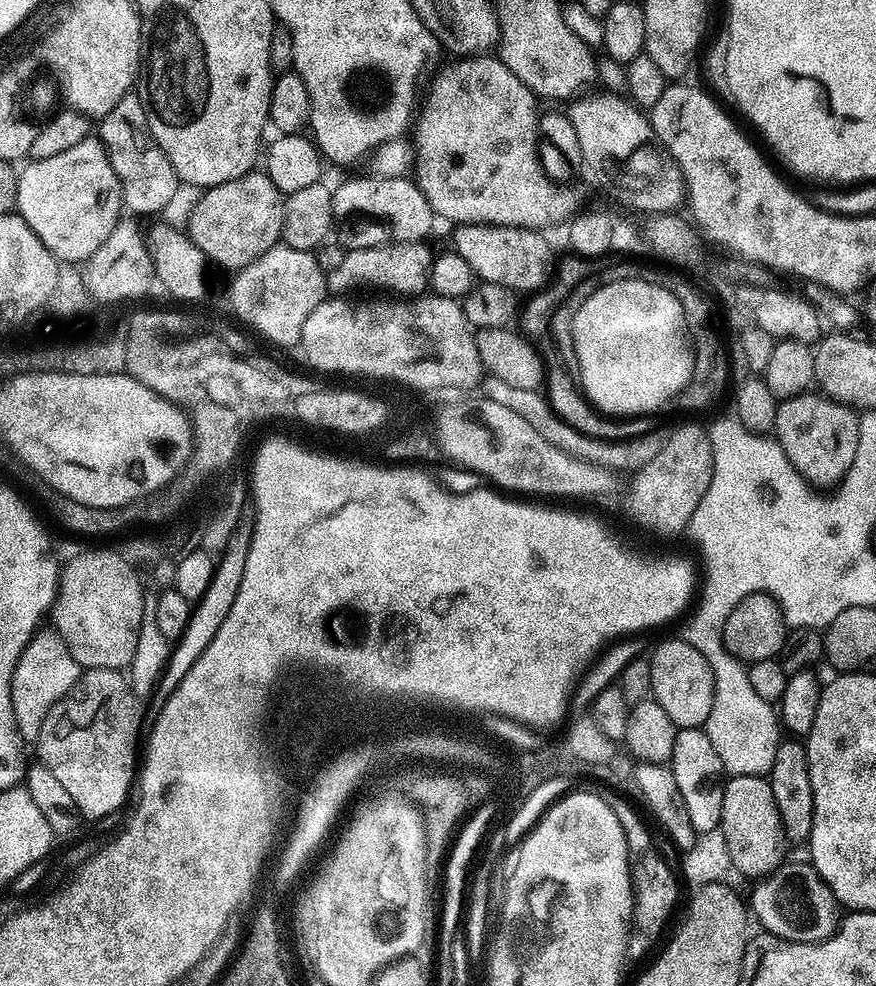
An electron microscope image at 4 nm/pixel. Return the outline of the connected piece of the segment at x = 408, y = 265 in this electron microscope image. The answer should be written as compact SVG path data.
M417 242L414 244L389 244L382 248L354 248L340 260L340 265L333 272L329 271L326 276L326 284L333 293L340 294L343 288L356 288L359 284L377 284L380 288L393 288L393 293L399 294L404 298L412 298L423 288L427 289L430 284L430 273L434 261L434 252L427 248L427 243Z

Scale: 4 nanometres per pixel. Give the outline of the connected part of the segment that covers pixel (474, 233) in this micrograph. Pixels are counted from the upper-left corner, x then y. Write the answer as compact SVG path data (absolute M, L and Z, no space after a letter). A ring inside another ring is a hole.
M462 224L455 229L452 236L454 251L466 262L470 262L470 270L483 283L506 286L517 294L531 294L540 291L551 281L554 275L554 259L552 260L552 248L543 231L535 228L507 228L497 224Z

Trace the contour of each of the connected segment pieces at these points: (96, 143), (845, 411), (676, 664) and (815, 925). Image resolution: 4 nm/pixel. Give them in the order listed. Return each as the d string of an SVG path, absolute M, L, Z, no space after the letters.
M89 134L82 142L78 142L78 146L73 146L54 158L29 159L24 166L18 172L15 211L30 226L30 230L38 234L38 238L52 251L57 261L88 261L94 250L98 250L98 246L110 238L117 220L122 216L120 179L118 174L114 174L114 166L110 166L104 143L95 135Z
M823 394L812 395L795 396L777 403L774 436L794 470L813 489L832 490L848 475L856 457L860 416L853 409L836 400L829 400Z
M683 638L677 640L664 640L656 649L653 650L652 656L648 660L650 666L650 678L652 679L652 695L651 699L658 702L658 706L662 706L662 710L666 710L666 714L670 714L670 718L676 723L677 729L682 728L703 728L704 724L710 718L710 710L714 706L714 694L716 687L714 686L714 670L710 670L710 662L706 662L706 658L694 646L690 646L688 641Z
M785 862L772 873L759 881L752 892L750 912L769 936L780 936L803 944L819 944L836 935L842 919L842 908L836 895L826 886L824 879L816 873L811 863L791 864Z

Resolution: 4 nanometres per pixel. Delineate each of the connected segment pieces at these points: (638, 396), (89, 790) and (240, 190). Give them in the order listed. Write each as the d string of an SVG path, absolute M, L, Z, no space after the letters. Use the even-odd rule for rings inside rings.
M623 280L622 282L611 283L610 286L602 286L598 290L594 290L594 294L590 294L590 298L583 303L582 310L580 310L574 318L570 344L574 352L576 348L576 364L580 367L578 380L582 385L584 395L588 397L589 401L591 401L601 413L607 414L612 418L631 418L655 413L655 408L662 407L664 403L667 405L673 397L678 396L680 392L684 391L684 388L692 376L693 342L689 337L686 318L683 316L682 302L680 302L670 290L666 290L661 284L655 284L654 282L646 282L645 280Z
M89 668L71 692L55 704L50 714L46 714L46 722L42 722L40 736L34 741L34 748L40 751L39 763L46 765L50 774L54 774L54 778L58 778L60 785L70 793L70 798L74 798L74 806L78 806L85 821L100 822L105 816L119 813L128 791L131 788L133 791L140 716L142 720L140 704L141 697L133 692L129 677L123 671L115 668Z
M253 170L242 178L215 184L201 196L204 197L197 202L186 231L211 263L213 260L224 268L239 270L246 263L244 240L272 242L282 230L286 196L276 189L267 171Z

